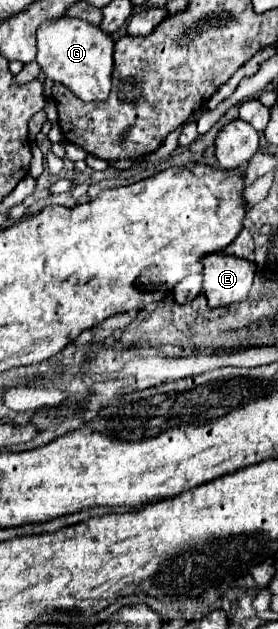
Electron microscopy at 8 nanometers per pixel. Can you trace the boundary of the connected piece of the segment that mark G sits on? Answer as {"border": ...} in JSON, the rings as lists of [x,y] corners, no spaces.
{"border":[[[62,16],[40,24],[36,36],[38,36],[36,62],[40,70],[46,74],[46,78],[64,84],[84,102],[106,100],[106,96],[110,94],[112,52],[114,52],[114,40],[106,32],[84,20]]]}

